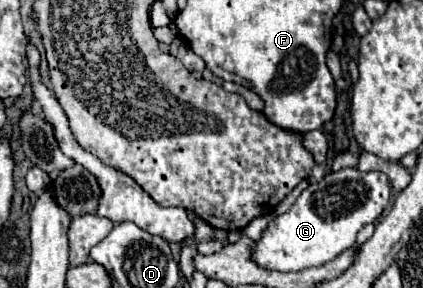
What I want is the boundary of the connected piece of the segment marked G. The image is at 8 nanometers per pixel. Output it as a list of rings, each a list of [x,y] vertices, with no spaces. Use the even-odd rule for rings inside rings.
[[[358,168],[330,172],[320,182],[310,184],[286,214],[276,216],[268,224],[256,242],[252,258],[262,268],[280,272],[322,266],[322,262],[334,260],[356,244],[356,234],[382,214],[390,194],[392,186],[384,172],[360,172]]]

